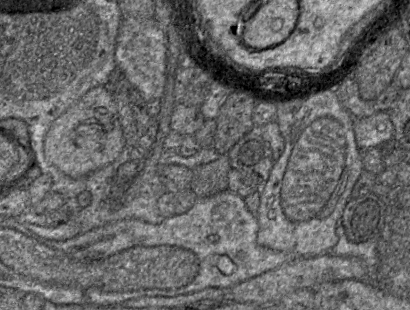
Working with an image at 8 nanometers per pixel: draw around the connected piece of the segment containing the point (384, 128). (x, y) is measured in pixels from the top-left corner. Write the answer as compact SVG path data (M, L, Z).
M377 111L375 114L354 118L354 135L360 150L380 147L394 137L394 128L388 111Z

